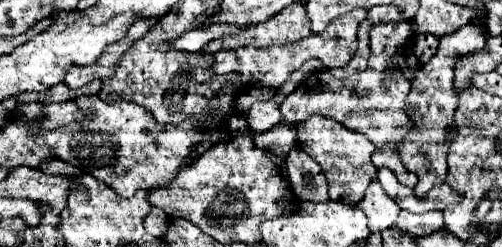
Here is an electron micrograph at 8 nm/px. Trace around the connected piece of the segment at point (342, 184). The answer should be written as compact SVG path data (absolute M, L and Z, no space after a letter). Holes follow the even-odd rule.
M314 116L314 118L308 118L306 122L300 122L296 126L296 130L298 130L300 148L308 156L312 156L322 166L322 170L326 172L326 178L328 178L328 184L330 184L330 198L334 202L346 202L346 204L358 202L364 196L364 190L366 190L368 182L372 178L376 178L378 170L372 164L372 160L354 160L352 156L348 156L348 146L342 144L342 138L340 138L342 136L340 130L344 130L344 126L334 122L332 118ZM318 124L320 124L320 130L318 130ZM332 136L334 136L334 142L332 142Z

